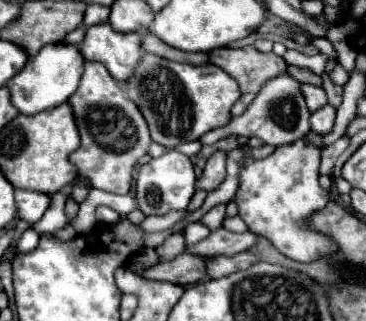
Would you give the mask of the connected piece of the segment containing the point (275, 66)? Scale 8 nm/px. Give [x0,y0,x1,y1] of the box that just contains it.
[211,46,287,116]

